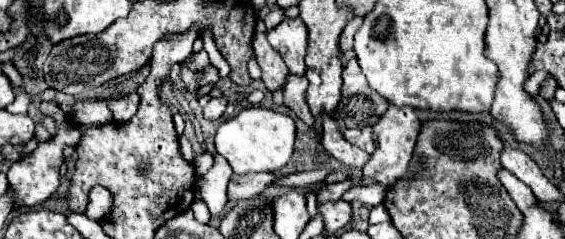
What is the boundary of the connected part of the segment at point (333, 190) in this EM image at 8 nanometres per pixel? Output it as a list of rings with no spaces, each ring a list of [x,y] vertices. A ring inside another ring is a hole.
[[[336,182],[336,184],[326,184],[318,194],[316,194],[316,198],[318,198],[318,204],[320,202],[328,202],[328,201],[338,201],[342,200],[342,194],[348,190],[348,188],[352,188],[352,186],[356,186],[356,184],[360,184],[360,182]]]

